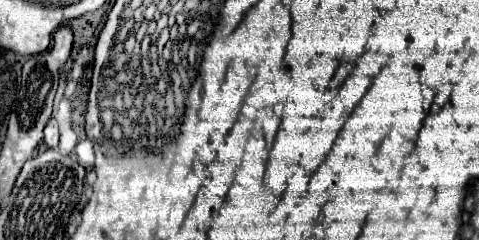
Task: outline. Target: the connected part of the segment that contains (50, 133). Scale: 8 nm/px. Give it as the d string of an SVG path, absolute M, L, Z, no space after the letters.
M50 119L48 125L46 125L46 129L44 129L44 143L48 147L58 147L58 137L60 137L58 123L56 123L56 119Z

